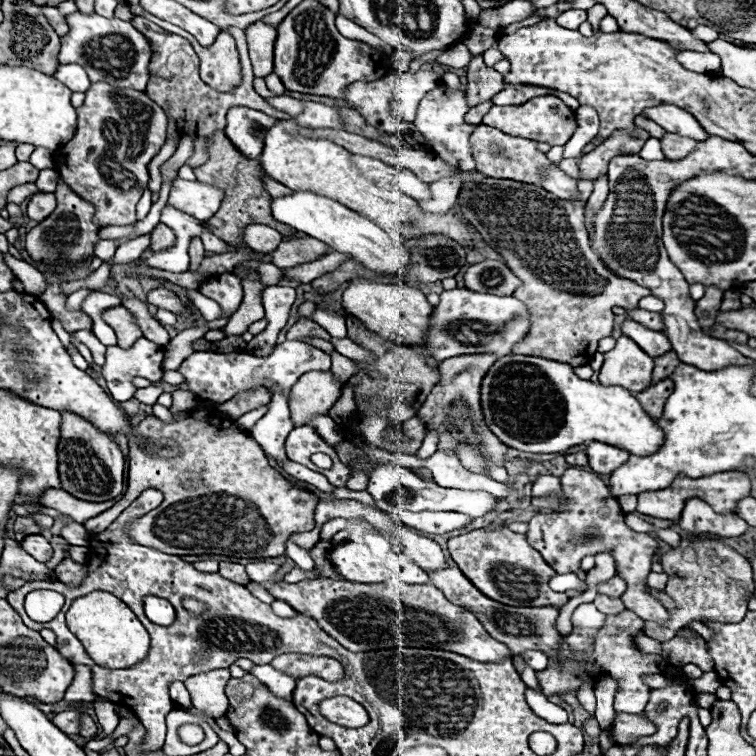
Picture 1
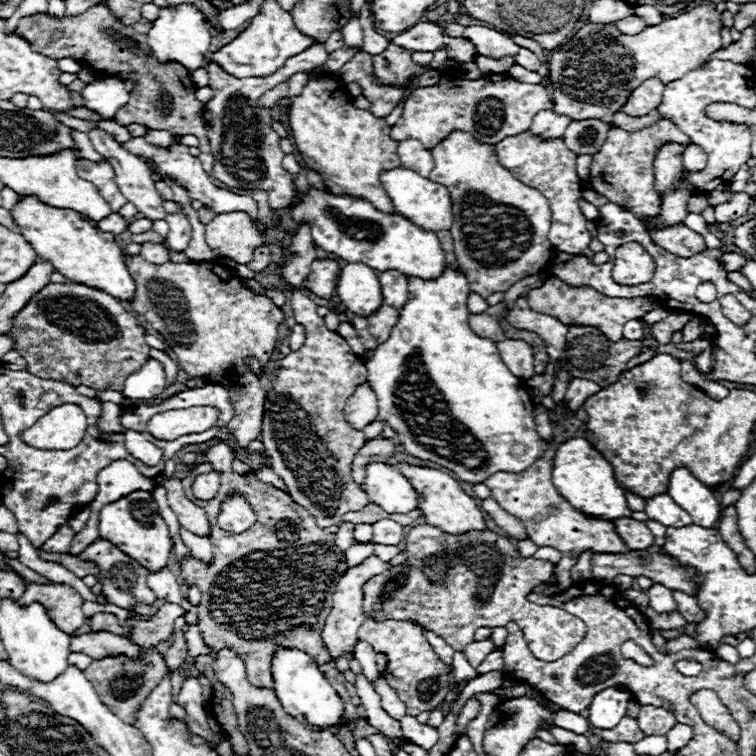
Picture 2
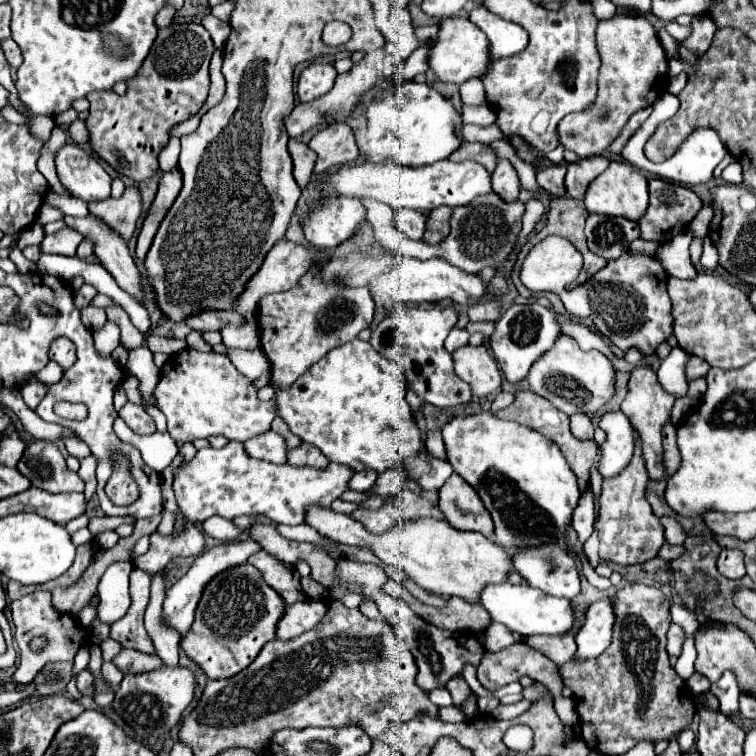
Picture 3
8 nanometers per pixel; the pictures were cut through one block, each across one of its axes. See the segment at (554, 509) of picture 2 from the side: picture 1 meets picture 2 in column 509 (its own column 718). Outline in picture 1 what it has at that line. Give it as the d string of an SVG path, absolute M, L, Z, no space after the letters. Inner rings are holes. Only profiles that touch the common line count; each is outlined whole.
M720 472L720 474L710 474L702 478L690 478L690 476L676 476L668 488L662 488L658 492L642 492L638 494L638 512L646 516L654 516L660 520L678 520L684 508L684 502L688 498L702 498L708 502L716 512L734 512L736 502L740 498L750 496L750 480L748 476L740 472Z

